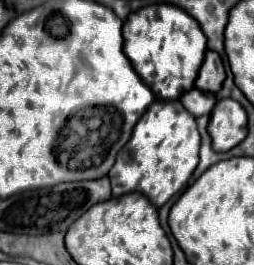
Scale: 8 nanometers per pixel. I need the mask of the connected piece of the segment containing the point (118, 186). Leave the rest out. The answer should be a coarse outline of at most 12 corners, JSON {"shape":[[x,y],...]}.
{"shape":[[154,101],[108,173],[162,207],[198,165],[180,101]]}

